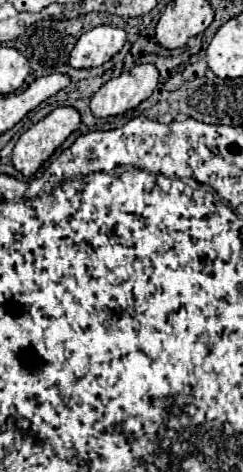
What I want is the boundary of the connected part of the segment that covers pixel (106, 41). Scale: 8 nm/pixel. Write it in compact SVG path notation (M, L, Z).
M95 26L85 32L71 50L73 68L93 68L109 62L127 42L127 32L117 26Z

